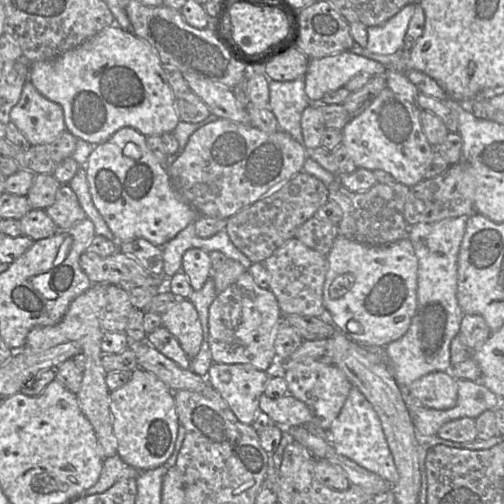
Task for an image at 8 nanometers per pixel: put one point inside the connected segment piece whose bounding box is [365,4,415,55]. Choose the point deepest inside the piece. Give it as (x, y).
(387, 38)

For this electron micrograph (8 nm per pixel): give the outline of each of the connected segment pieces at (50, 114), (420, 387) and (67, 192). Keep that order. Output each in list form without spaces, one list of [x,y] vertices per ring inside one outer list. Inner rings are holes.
[[[29,80],[23,86],[18,103],[11,109],[10,122],[24,134],[31,145],[51,143],[66,131],[62,107],[39,93]]]
[[[432,372],[412,382],[408,386],[407,391],[409,395],[426,407],[446,410],[454,407],[457,402],[457,380],[462,379],[454,378],[449,372]]]
[[[61,185],[54,202],[45,209],[59,230],[67,230],[87,219],[75,192],[69,185]]]

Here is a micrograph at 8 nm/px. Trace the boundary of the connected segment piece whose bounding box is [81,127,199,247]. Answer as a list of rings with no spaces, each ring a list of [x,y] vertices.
[[[123,127],[110,139],[94,145],[84,166],[93,203],[118,242],[143,238],[162,247],[199,214],[174,190],[166,166],[149,149],[146,136]]]

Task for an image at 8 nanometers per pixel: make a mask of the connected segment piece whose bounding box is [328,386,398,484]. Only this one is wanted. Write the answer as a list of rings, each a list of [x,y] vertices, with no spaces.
[[[352,386],[339,415],[332,422],[328,433],[329,440],[340,454],[393,484],[397,482],[397,468],[384,435],[381,421],[371,403],[357,387]]]

